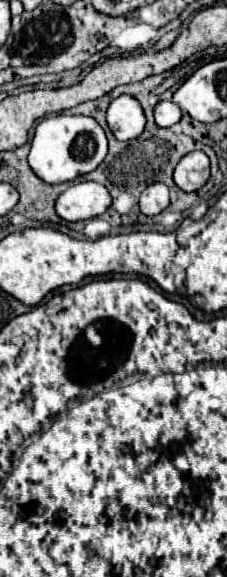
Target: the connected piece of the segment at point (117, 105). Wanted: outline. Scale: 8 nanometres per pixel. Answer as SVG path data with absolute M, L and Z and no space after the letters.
M117 96L107 110L107 124L117 140L135 140L145 130L145 114L135 96Z

